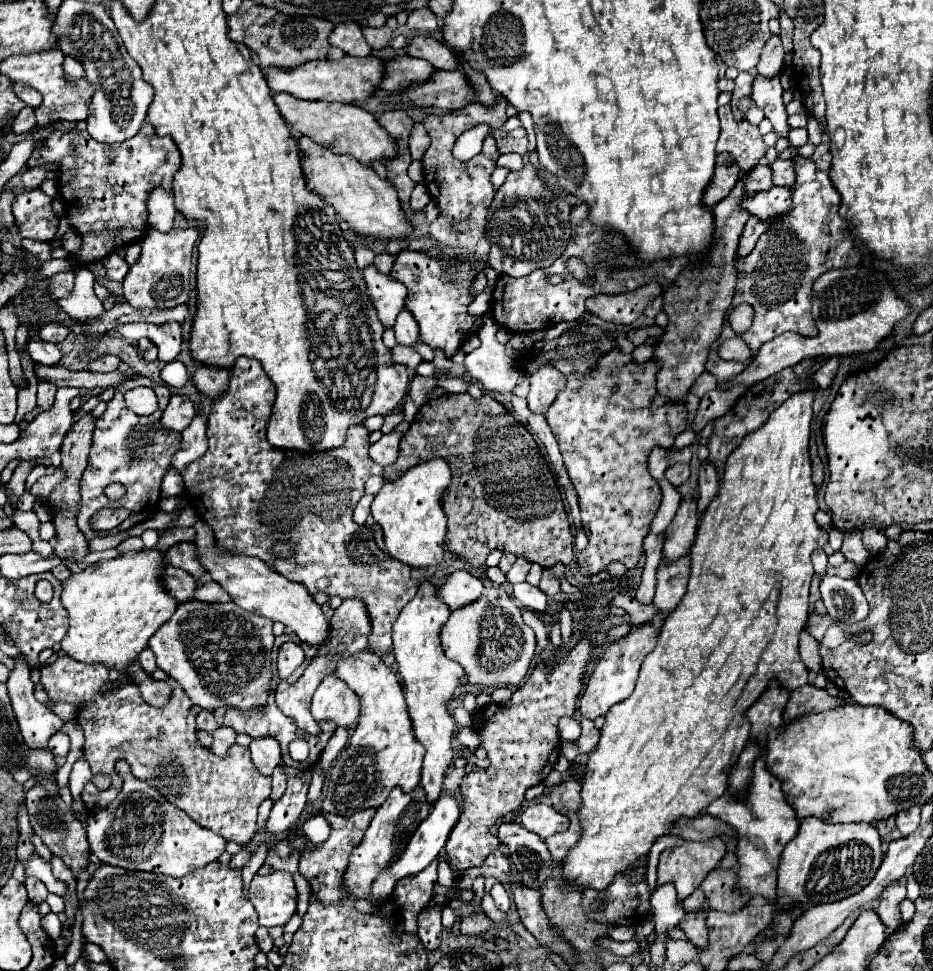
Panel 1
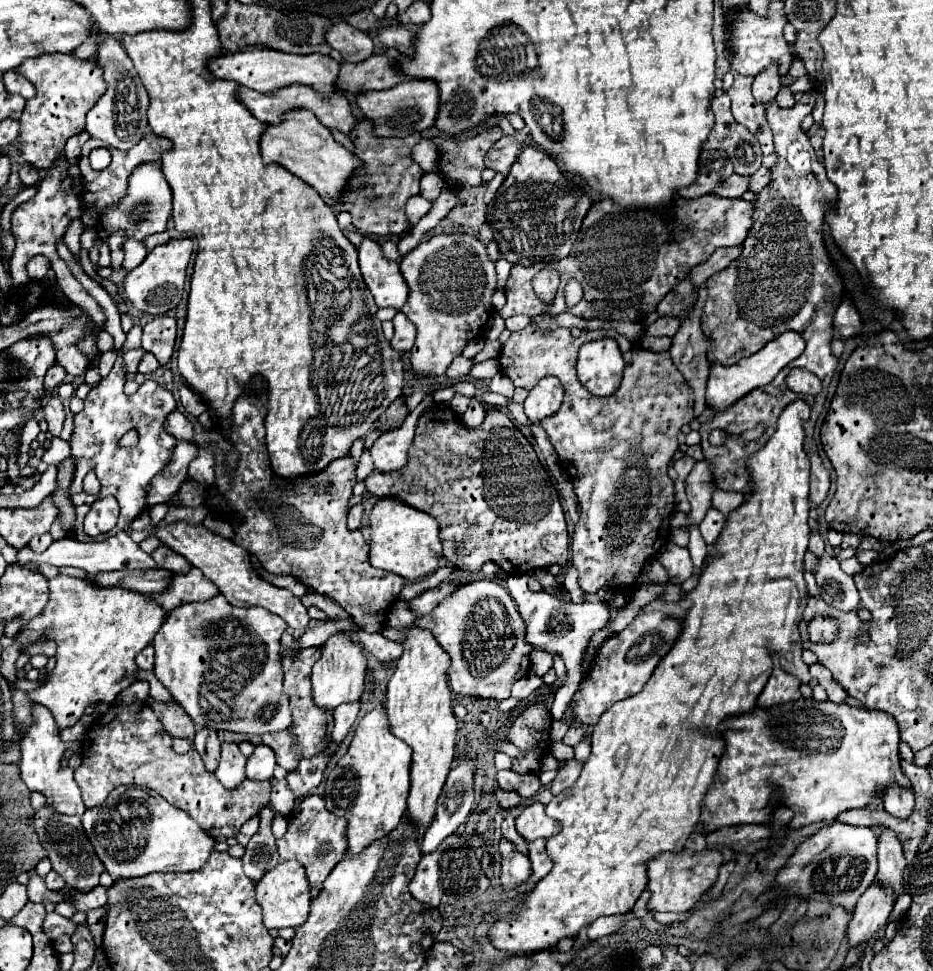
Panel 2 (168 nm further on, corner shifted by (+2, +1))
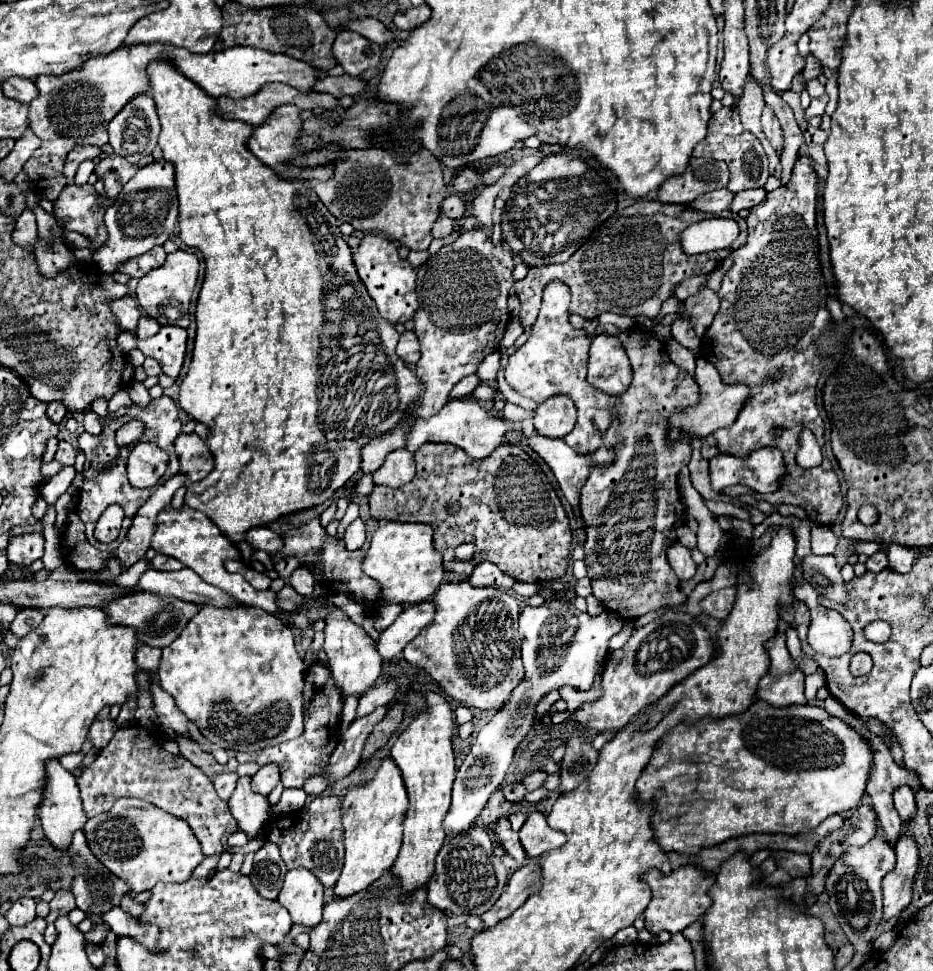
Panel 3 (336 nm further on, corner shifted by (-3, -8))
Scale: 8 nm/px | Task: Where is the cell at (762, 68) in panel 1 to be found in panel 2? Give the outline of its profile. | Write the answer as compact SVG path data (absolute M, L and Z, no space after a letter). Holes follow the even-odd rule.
M771 65L769 69L765 69L761 75L757 75L753 79L753 95L755 95L757 103L761 103L761 105L773 103L779 87L781 87L781 77L779 77L775 65Z

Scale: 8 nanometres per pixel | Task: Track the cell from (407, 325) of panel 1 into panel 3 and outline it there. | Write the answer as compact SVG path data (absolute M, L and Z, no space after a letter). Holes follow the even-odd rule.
M406 330L406 332L400 336L400 342L398 342L398 346L396 346L396 352L398 352L398 356L400 356L406 364L414 366L414 364L418 362L418 358L420 358L420 344L418 344L416 334L410 332L410 330Z

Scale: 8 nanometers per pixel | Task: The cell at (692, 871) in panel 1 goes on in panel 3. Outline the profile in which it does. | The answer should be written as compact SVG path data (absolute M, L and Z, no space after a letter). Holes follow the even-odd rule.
M692 864L680 866L668 876L658 870L650 870L648 874L642 876L642 880L646 880L652 888L652 900L650 900L648 908L644 910L646 930L650 930L652 934L660 934L664 930L668 930L672 934L682 932L686 926L700 920L706 914L706 910L712 906L712 898L708 896L708 888L714 884L716 876L698 868L698 866L692 866Z

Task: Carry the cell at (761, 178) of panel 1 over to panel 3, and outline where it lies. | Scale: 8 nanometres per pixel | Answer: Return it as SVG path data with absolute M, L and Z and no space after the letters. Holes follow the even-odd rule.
M716 190L716 192L710 192L708 196L700 196L700 200L694 200L690 206L692 208L700 208L702 212L712 212L712 214L718 214L722 210L728 210L730 204L734 200L734 194L730 190Z

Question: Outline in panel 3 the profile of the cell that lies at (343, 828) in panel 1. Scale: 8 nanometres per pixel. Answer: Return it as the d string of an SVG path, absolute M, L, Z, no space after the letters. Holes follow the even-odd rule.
M318 796L308 802L300 812L284 818L272 818L266 824L266 836L280 846L282 860L288 868L304 866L322 882L324 888L334 888L344 864L344 830L340 824L340 798Z

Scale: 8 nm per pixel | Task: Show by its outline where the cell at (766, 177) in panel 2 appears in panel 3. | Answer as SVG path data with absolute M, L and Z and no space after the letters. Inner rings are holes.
M752 188L752 190L744 190L740 194L736 194L736 200L732 202L732 212L740 212L742 208L752 208L756 204L760 204L766 196L764 188Z

